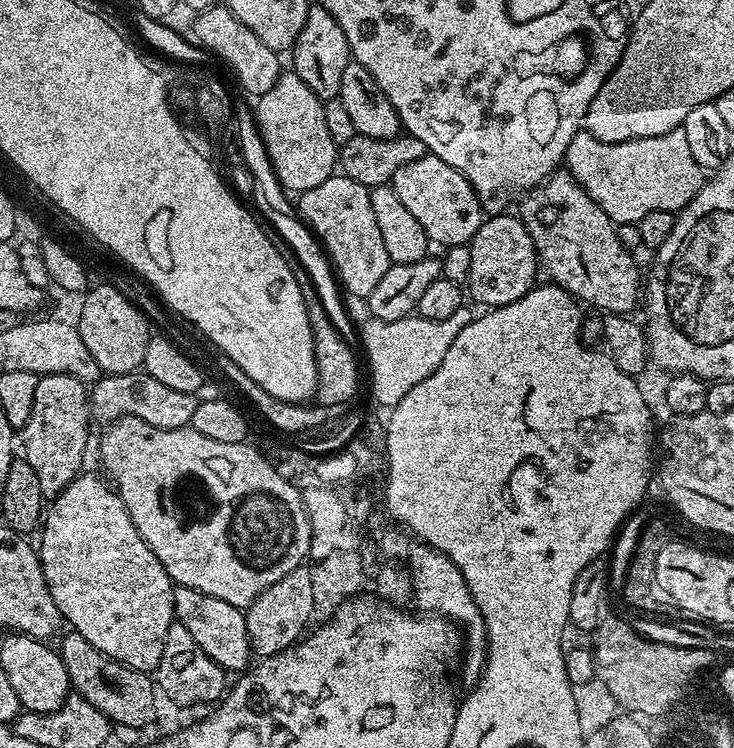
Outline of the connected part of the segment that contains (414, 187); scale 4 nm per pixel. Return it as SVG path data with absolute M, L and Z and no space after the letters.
M427 154L417 161L402 165L395 171L391 180L394 194L406 205L406 210L414 214L414 219L426 230L433 245L468 244L480 225L486 219L486 213L480 207L480 199L470 182L454 166L446 166L442 158Z

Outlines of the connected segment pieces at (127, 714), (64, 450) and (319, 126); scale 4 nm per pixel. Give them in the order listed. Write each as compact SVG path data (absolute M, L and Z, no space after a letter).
M65 631L59 640L58 651L68 671L68 683L73 693L86 698L92 706L102 710L102 714L106 714L113 725L142 728L153 722L158 694L155 681L147 673L112 660L90 646L90 642L86 642L86 638L77 632Z
M70 374L41 376L38 391L34 393L34 410L30 422L22 429L24 436L23 459L38 474L38 486L42 486L45 497L55 498L69 482L85 471L84 455L88 452L88 424L90 425L90 392L78 378Z
M291 70L281 71L278 82L256 101L254 117L278 182L288 194L314 190L338 168L338 146L326 127L325 101L319 100Z

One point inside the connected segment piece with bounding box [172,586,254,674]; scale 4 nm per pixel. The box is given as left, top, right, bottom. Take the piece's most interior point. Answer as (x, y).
(220, 629)

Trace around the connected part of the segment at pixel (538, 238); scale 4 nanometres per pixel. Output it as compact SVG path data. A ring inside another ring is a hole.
M557 170L531 192L521 195L518 215L526 226L536 247L539 263L548 271L547 279L559 288L565 288L577 301L601 308L601 313L631 313L636 299L642 296L642 272L636 269L636 260L629 249L622 246L616 233L617 225L598 205L586 204L572 173Z

